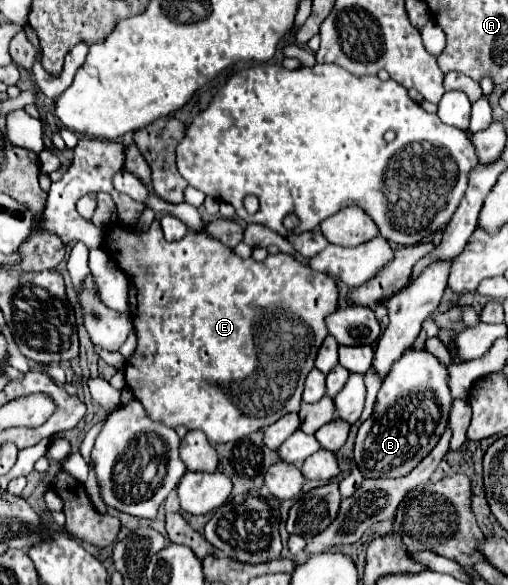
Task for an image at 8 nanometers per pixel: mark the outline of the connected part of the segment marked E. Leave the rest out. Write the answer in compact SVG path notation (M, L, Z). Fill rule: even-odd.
M153 222L147 234L137 234L129 228L113 224L107 230L105 240L111 244L109 252L113 254L113 258L119 262L119 266L129 276L129 304L131 304L133 326L135 326L135 332L137 332L137 348L125 364L125 380L127 380L127 386L131 388L133 396L143 404L143 408L145 408L145 412L151 420L161 422L169 428L185 426L187 430L201 430L201 432L205 432L209 442L215 446L215 444L221 444L221 442L233 442L233 440L245 438L245 436L257 432L259 428L271 426L281 416L299 410L301 394L303 394L303 382L305 382L307 374L313 370L317 350L327 336L325 316L331 314L333 310L337 310L337 306L339 306L339 288L337 288L337 282L329 274L315 272L307 264L303 264L297 258L283 254L283 252L279 252L275 256L267 256L267 260L263 260L263 262L255 262L253 258L243 260L231 248L221 244L219 240L207 238L207 236L201 236L201 234L191 234L191 232L185 234L185 238L181 238L177 242L167 242L163 238L159 222ZM259 324L261 324L261 344L257 346L255 328Z

